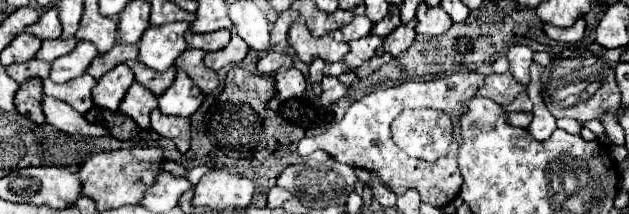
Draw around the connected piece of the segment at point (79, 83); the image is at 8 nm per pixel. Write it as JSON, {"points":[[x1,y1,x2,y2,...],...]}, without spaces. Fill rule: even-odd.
{"points":[[84,74,80,78,64,82,64,84,56,84,50,78,46,78,44,80,44,94,70,104,80,114,86,114,94,106,94,102,92,102,92,88,94,86,96,86,96,80,90,74]]}

